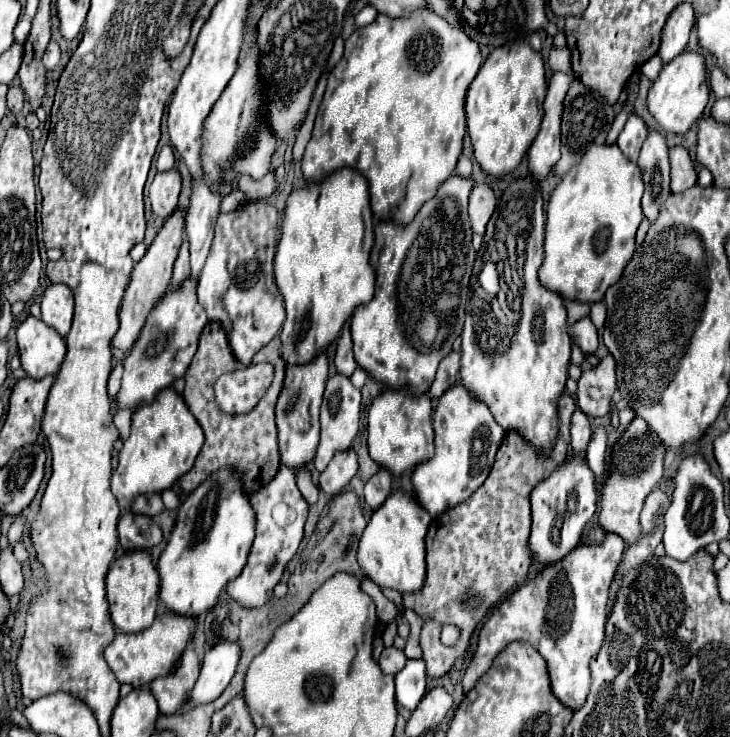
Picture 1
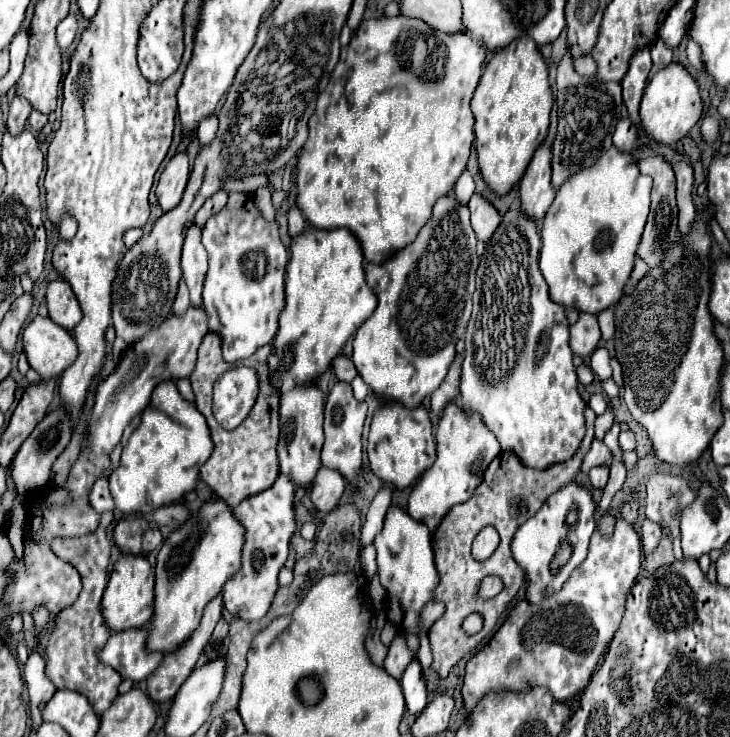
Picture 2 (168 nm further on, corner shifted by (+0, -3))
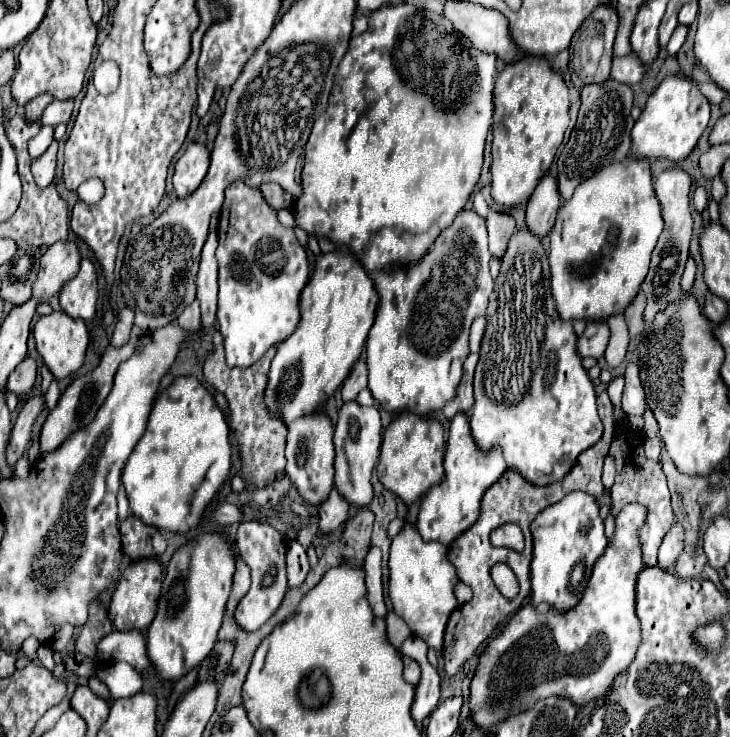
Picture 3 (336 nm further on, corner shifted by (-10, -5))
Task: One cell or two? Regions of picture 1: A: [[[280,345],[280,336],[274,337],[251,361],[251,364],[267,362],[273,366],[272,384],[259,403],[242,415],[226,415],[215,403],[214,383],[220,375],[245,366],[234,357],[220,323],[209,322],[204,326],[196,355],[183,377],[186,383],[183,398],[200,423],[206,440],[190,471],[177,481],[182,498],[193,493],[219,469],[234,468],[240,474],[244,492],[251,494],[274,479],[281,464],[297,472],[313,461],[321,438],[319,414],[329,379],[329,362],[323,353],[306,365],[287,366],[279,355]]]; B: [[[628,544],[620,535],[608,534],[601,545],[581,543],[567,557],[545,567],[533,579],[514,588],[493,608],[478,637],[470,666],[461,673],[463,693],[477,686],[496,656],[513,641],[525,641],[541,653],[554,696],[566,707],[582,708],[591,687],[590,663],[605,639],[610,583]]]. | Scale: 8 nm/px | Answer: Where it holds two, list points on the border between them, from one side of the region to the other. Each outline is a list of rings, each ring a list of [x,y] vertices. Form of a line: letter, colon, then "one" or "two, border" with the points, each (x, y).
A: two, border (287, 366), (284, 369), (284, 380), (274, 408), (278, 454), (281, 463)
B: one

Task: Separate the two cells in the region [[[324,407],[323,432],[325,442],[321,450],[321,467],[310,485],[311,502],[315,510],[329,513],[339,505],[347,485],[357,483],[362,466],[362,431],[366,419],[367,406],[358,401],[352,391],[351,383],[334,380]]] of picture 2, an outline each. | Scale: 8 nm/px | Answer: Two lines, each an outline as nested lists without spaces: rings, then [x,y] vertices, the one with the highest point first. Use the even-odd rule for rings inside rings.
[[[334,380],[324,407],[323,432],[325,442],[321,450],[321,466],[338,470],[348,484],[357,483],[362,466],[362,431],[366,419],[367,406],[358,401],[352,391],[351,383]]]
[[[321,466],[309,488],[316,512],[329,513],[335,509],[345,494],[347,485],[347,480],[338,470]]]

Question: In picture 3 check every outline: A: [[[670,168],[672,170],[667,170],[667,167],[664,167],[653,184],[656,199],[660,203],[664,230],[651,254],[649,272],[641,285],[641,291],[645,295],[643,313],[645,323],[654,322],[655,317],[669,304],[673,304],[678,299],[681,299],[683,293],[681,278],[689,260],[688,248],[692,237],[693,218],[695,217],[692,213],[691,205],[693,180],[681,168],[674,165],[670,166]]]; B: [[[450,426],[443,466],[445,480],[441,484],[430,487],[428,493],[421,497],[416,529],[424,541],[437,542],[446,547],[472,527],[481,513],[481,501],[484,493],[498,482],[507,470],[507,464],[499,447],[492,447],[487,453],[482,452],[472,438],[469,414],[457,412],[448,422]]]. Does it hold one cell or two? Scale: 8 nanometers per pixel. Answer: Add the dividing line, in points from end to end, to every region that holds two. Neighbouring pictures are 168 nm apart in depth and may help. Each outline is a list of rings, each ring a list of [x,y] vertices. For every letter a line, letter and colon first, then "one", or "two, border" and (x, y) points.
A: one
B: one

